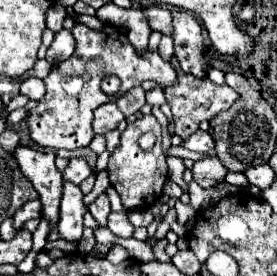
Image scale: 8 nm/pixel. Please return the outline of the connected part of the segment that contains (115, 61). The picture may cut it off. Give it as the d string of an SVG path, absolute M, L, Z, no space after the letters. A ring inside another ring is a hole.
M76 23L72 35L76 39L74 53L66 61L52 67L50 75L44 79L46 95L38 101L38 105L30 111L28 117L30 137L34 143L42 147L52 147L52 149L86 147L94 137L92 113L96 107L116 101L122 93L140 85L146 79L152 79L162 87L168 87L176 81L174 67L168 61L164 61L158 51L148 49L144 53L138 53L134 45L128 41L128 35L114 25L104 25L104 29L94 31L82 23ZM110 75L116 75L122 81L120 91L116 95L106 95L100 89L102 79Z

